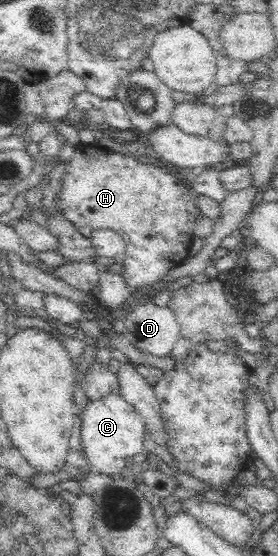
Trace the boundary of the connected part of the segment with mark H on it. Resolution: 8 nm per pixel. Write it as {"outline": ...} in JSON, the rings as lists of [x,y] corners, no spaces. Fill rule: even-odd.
{"outline":[[[77,147],[74,151],[74,154],[67,159],[63,160],[65,163],[65,170],[62,174],[62,177],[59,179],[61,188],[56,193],[55,196],[55,206],[54,209],[59,215],[62,215],[63,218],[69,220],[72,223],[75,223],[77,226],[87,226],[92,230],[103,229],[103,230],[113,230],[115,233],[119,234],[125,242],[125,251],[120,254],[117,259],[119,265],[122,266],[122,274],[125,278],[125,284],[129,288],[130,292],[143,291],[148,286],[153,286],[159,284],[163,281],[164,277],[181,261],[183,261],[183,256],[187,256],[187,253],[192,245],[192,241],[195,238],[193,233],[193,225],[197,218],[201,217],[200,210],[197,208],[196,198],[193,192],[191,191],[191,185],[183,177],[177,178],[176,175],[163,170],[163,167],[152,165],[146,165],[139,163],[135,157],[131,157],[127,154],[113,152],[111,150],[99,149],[98,147]]]}

